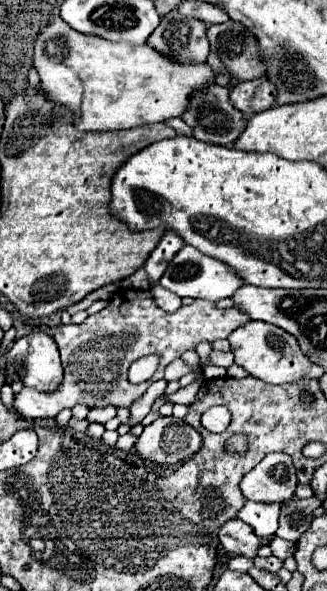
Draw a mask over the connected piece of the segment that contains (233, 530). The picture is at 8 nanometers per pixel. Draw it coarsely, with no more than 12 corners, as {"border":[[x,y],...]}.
{"border":[[240,518],[220,528],[226,552],[254,558],[260,538]]}

